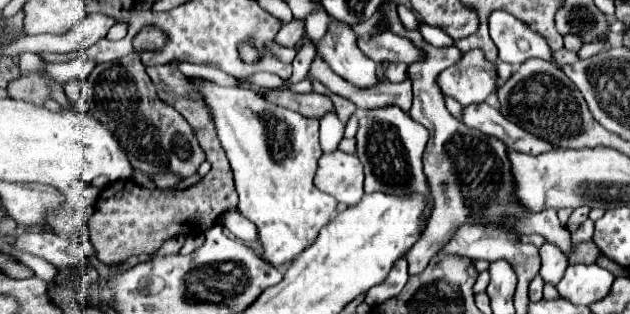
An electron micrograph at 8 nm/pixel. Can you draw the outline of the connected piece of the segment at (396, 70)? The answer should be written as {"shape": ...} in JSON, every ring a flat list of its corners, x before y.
{"shape":[[401,62,389,64,389,68,385,70,385,78,387,78,389,82,403,82,403,80,407,80,405,70,407,70,407,64,405,64,405,66,401,66]]}

